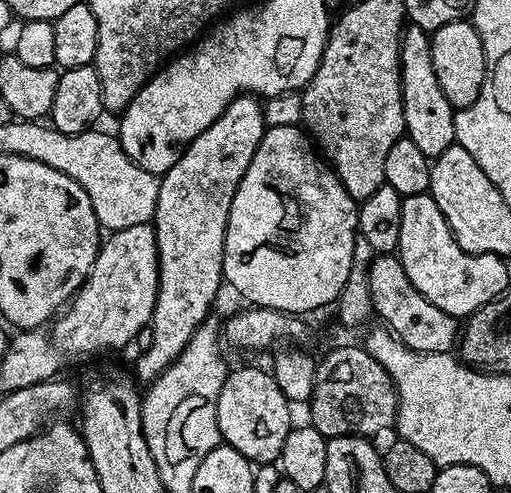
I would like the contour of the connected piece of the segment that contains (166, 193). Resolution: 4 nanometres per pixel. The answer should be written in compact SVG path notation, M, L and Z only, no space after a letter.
M257 97L233 98L226 111L207 130L200 132L200 136L190 141L176 164L168 168L166 174L161 175L156 212L152 219L158 241L158 295L154 315L151 316L148 327L150 347L138 358L136 378L139 383L149 384L159 378L176 361L180 352L184 352L198 325L205 322L211 313L210 305L213 304L218 289L224 286L222 261L232 200L236 196L240 180L244 180L244 172L248 172L248 164L252 164L252 156L256 156L256 148L261 144L266 128L264 106Z

